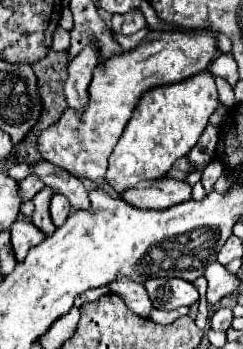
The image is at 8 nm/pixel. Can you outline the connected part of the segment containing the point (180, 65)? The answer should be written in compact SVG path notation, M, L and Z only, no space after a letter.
M150 30L148 36L134 50L122 52L118 56L112 56L106 62L96 66L94 78L92 78L90 88L88 88L90 98L88 98L86 110L76 112L76 110L66 108L56 124L52 124L52 126L48 126L46 130L40 132L36 148L38 148L40 156L42 156L42 160L52 162L52 164L68 170L70 174L74 174L80 180L84 180L84 178L102 180L104 174L106 174L108 158L110 158L116 142L120 140L128 120L132 118L132 112L138 106L142 94L146 94L152 88L158 88L158 86L164 86L164 84L176 84L176 82L182 82L182 80L186 80L190 76L200 74L202 70L208 68L208 64L210 64L210 60L214 56L216 56L216 40L214 40L212 32Z

